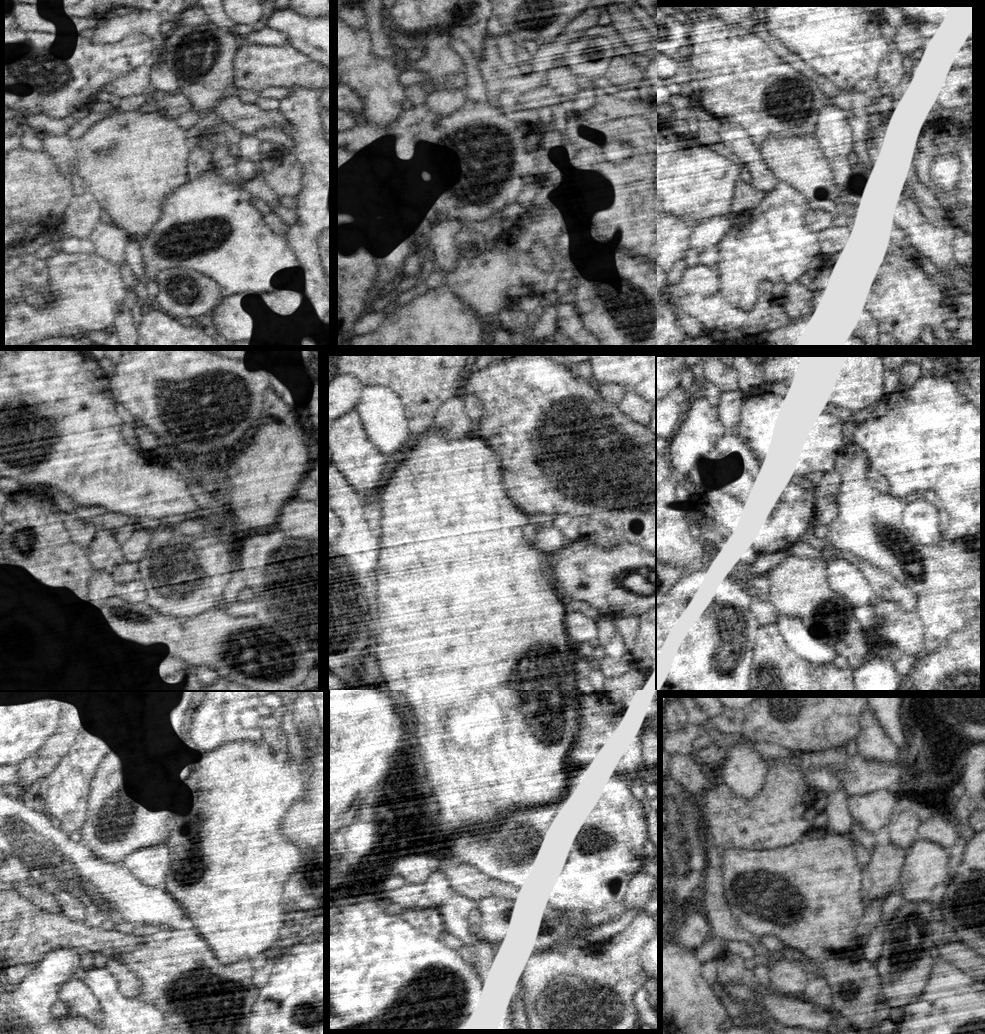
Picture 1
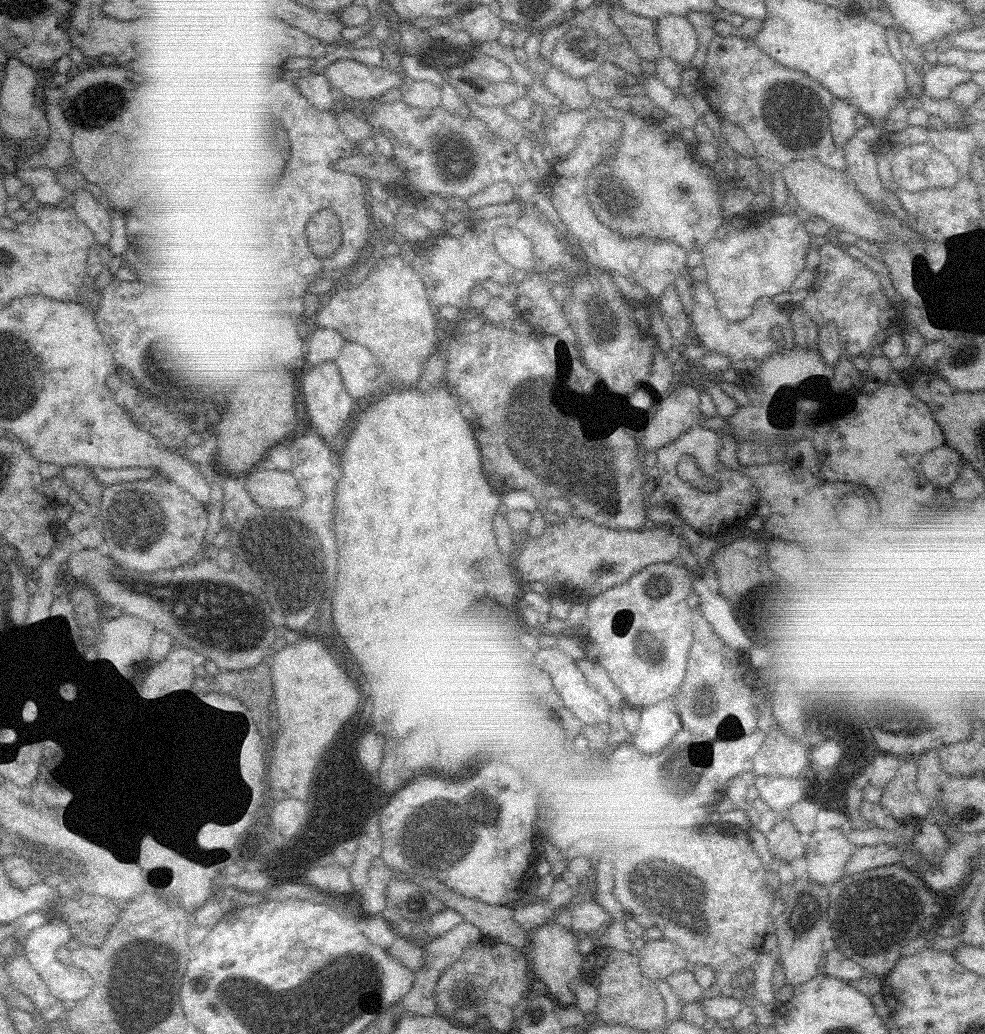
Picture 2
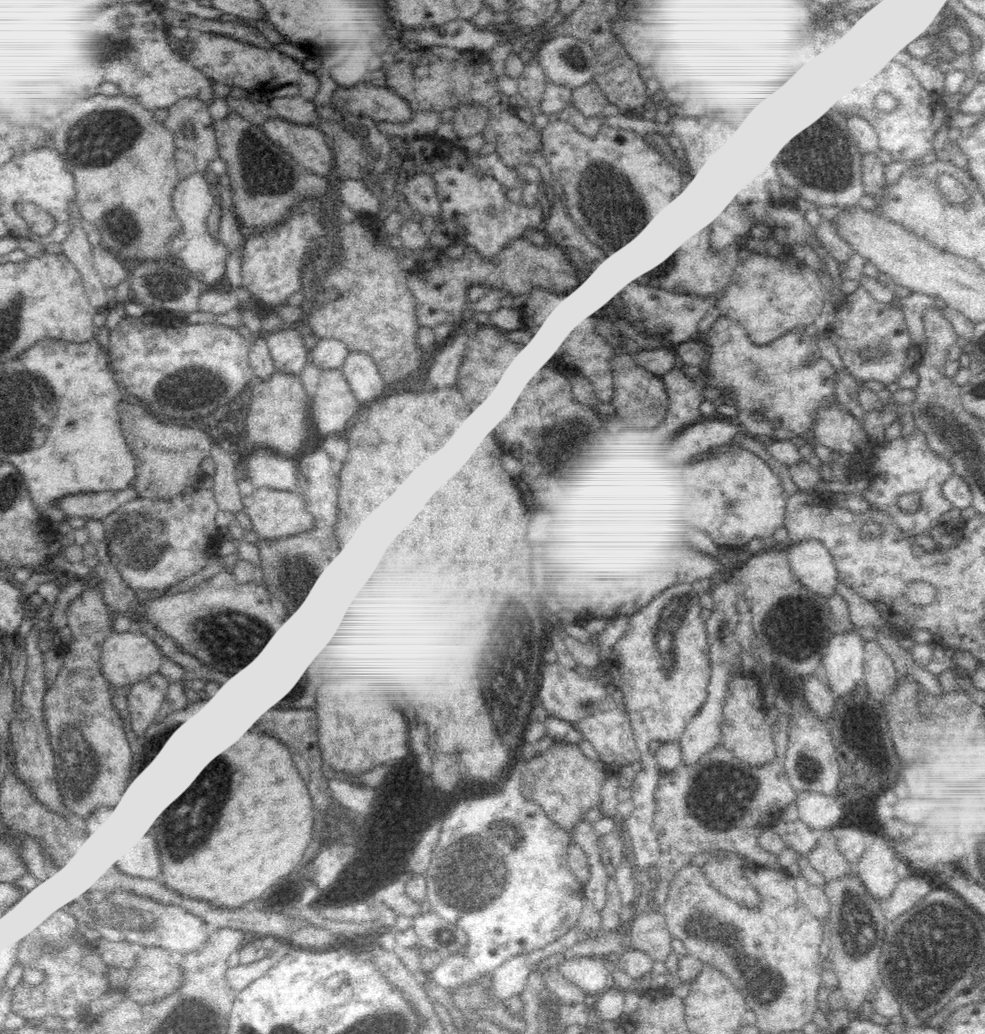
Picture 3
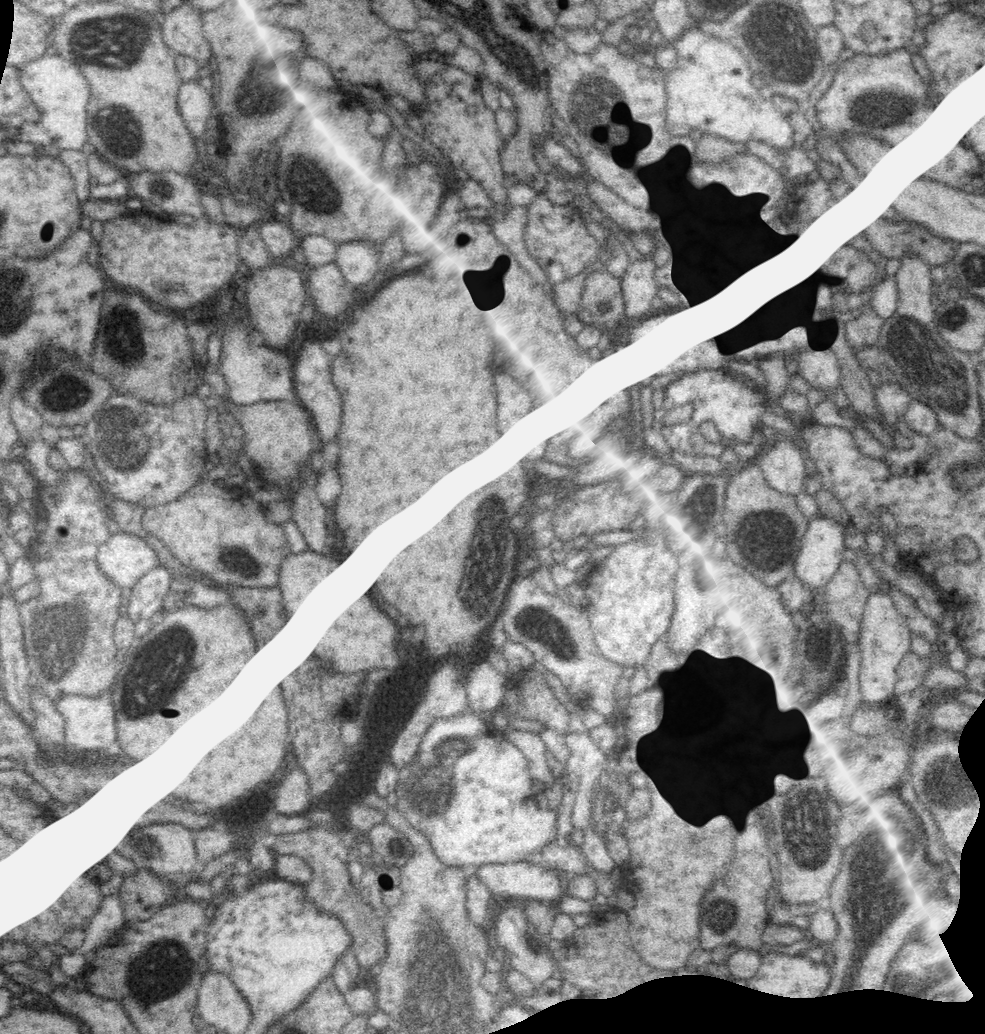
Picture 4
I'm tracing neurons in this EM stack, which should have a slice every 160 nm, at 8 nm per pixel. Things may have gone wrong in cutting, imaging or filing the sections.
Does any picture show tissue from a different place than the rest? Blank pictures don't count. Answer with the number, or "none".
none

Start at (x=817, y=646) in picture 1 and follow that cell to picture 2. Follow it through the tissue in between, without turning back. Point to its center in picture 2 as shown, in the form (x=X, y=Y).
(x=717, y=608)

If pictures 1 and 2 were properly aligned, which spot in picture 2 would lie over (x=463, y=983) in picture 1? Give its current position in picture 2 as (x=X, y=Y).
(x=376, y=966)

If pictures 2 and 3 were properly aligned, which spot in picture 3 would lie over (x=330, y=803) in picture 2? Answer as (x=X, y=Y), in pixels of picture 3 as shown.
(x=366, y=841)

